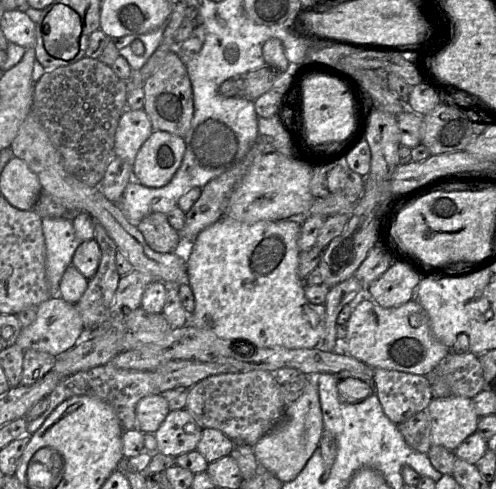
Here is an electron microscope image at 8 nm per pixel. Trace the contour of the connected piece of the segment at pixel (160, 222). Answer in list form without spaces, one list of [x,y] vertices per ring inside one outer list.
[[[153,213],[139,223],[137,228],[145,242],[155,252],[165,254],[181,250],[181,234],[171,227],[164,213]]]

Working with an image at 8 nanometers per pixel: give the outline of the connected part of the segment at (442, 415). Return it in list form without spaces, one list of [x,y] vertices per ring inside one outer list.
[[[454,395],[433,398],[427,410],[431,418],[431,444],[454,451],[477,431],[480,417],[470,398]]]

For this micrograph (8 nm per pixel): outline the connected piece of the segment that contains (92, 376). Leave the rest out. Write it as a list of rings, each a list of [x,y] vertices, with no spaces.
[[[109,362],[87,371],[80,371],[63,378],[48,395],[48,407],[37,419],[29,423],[29,434],[39,428],[60,403],[74,396],[91,396],[104,401],[114,409],[124,431],[138,429],[136,405],[142,398],[153,394],[160,393],[156,392],[152,371],[120,369]]]

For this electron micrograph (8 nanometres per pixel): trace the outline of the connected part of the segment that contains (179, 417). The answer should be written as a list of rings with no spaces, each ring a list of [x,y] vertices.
[[[184,408],[170,411],[154,433],[157,452],[171,457],[196,450],[203,429]]]

